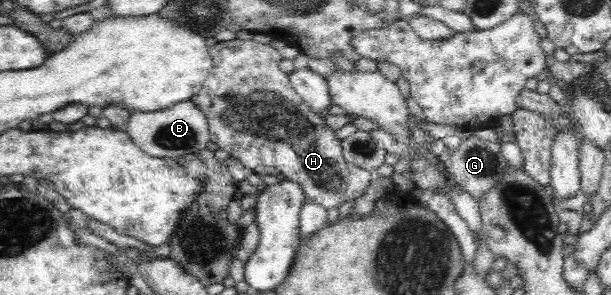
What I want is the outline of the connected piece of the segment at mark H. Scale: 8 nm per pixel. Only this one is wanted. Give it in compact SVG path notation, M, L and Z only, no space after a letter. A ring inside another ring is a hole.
M232 39L219 41L210 48L213 68L199 90L197 96L190 98L203 112L208 120L211 140L225 150L229 156L237 158L245 168L257 166L273 166L283 172L287 179L299 183L305 191L306 201L319 204L327 210L338 208L342 211L360 199L372 180L372 172L351 164L342 155L341 141L335 131L325 125L323 114L313 109L297 94L288 74L285 74L279 63L283 56L270 44L262 44L251 40ZM247 133L255 138L265 138L277 144L287 144L287 148L247 148Z

